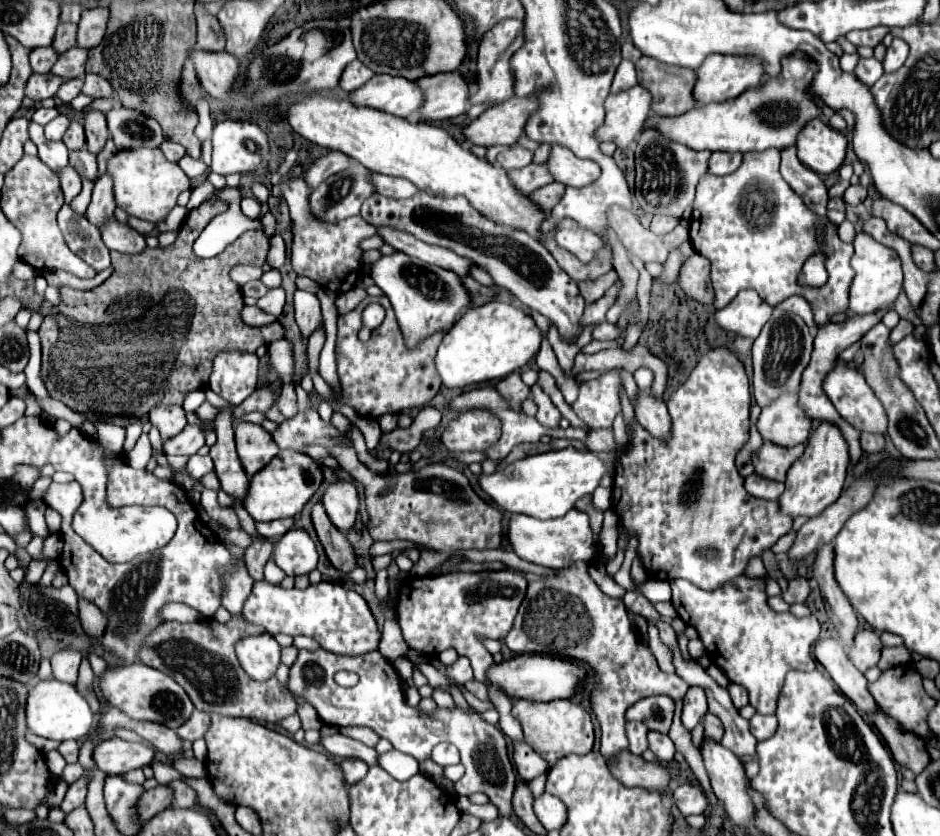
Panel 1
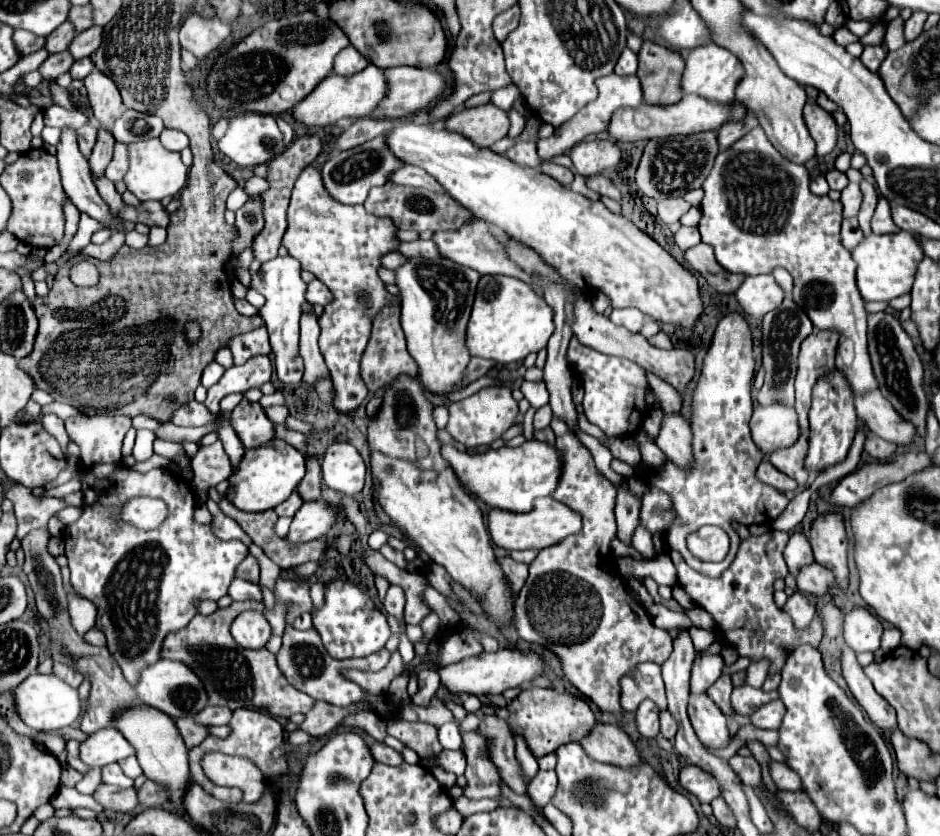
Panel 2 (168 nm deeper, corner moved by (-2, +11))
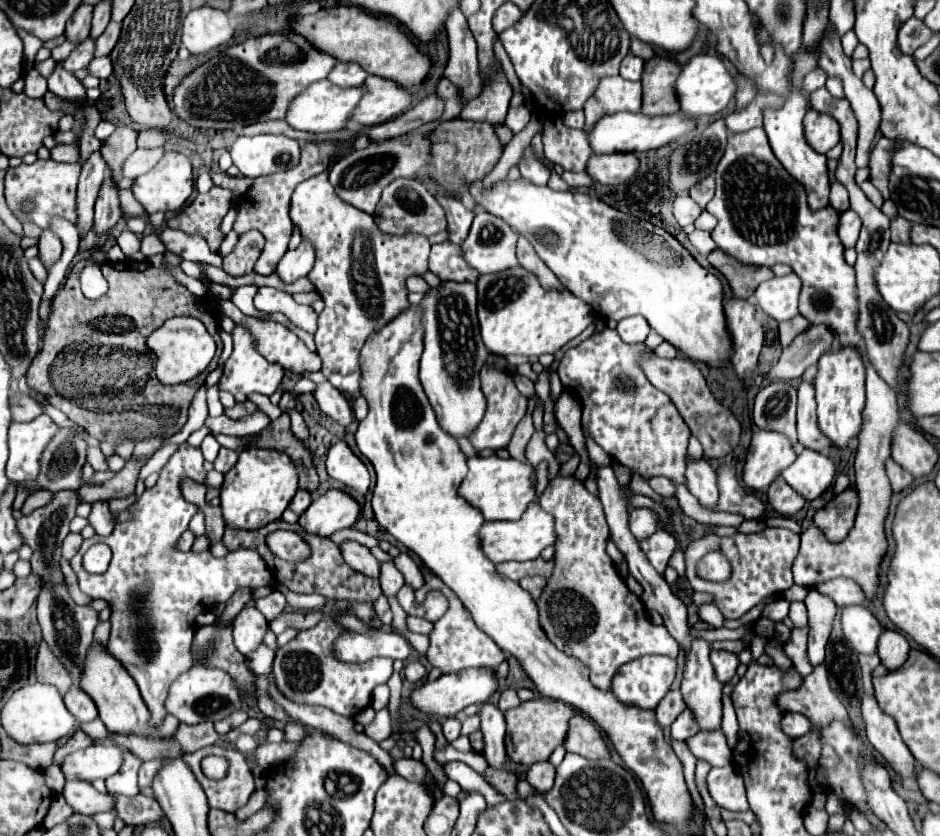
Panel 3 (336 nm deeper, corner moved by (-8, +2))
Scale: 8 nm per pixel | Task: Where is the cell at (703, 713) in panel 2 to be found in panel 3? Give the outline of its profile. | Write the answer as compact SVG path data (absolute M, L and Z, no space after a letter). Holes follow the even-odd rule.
M695 637L683 665L681 693L701 729L721 727L721 689L709 661L711 643Z

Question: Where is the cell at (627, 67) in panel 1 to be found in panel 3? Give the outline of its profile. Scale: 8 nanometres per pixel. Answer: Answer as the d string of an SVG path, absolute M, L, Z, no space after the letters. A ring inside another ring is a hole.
M627 53L627 57L621 63L621 77L629 79L629 81L639 81L641 73L643 73L643 65L645 61L633 53Z

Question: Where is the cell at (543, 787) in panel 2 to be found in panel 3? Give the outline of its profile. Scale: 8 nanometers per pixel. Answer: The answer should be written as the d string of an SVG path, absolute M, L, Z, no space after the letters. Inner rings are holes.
M539 761L529 767L527 771L527 781L537 789L537 791L547 791L551 789L555 781L555 767L549 761Z

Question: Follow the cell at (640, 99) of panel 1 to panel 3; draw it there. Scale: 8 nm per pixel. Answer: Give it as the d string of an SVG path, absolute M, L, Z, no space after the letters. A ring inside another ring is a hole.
M603 77L595 93L587 99L585 111L585 131L589 131L601 117L619 111L639 113L641 109L641 83L627 81L623 77Z

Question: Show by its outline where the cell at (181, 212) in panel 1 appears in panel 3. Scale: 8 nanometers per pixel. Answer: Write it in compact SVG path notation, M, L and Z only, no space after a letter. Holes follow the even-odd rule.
M163 227L159 237L165 243L167 251L177 253L179 257L183 257L187 261L205 261L209 265L221 267L221 255L213 253L209 249L205 237L199 235L199 233L191 235L191 233L183 233L183 231L177 231L177 229Z

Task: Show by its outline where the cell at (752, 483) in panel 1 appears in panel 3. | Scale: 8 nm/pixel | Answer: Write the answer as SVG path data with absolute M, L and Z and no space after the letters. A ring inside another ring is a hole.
M777 477L769 489L767 489L767 503L783 517L793 517L801 507L805 505L803 497L799 497L785 481L783 477Z

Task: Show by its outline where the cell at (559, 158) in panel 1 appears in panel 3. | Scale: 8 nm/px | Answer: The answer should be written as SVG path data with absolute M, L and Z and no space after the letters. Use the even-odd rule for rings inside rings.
M633 153L593 155L587 161L587 173L603 185L625 183L639 169L639 159Z

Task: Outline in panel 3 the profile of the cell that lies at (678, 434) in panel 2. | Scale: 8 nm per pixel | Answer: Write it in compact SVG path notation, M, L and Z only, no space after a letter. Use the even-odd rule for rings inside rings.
M705 459L689 461L687 463L687 487L699 499L699 503L707 509L717 505L719 491L717 491L717 475Z

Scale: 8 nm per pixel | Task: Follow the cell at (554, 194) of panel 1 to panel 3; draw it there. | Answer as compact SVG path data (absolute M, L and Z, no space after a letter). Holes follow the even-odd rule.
M565 171L565 173L561 175L561 179L563 179L569 187L589 187L589 185L593 183L593 177L591 177L591 175L587 175L585 171L581 171L581 173Z

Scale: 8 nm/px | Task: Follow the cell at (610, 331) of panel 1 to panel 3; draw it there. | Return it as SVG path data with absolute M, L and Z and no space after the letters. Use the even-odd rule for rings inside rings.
M631 315L627 319L621 319L617 325L617 333L627 343L643 343L649 335L651 327L641 315Z

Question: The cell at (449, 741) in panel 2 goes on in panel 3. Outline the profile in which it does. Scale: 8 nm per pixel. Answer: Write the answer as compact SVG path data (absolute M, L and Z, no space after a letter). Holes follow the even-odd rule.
M447 719L443 723L443 735L447 741L455 741L459 735L461 735L461 721L459 719Z

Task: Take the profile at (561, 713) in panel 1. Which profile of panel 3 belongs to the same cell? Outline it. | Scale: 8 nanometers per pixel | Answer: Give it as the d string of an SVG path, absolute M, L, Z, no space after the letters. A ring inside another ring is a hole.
M531 699L521 703L515 709L505 711L507 733L505 733L505 749L507 757L521 765L533 765L537 761L547 761L557 745L563 745L563 735L567 733L569 719L577 713L567 703L551 701L551 699Z

